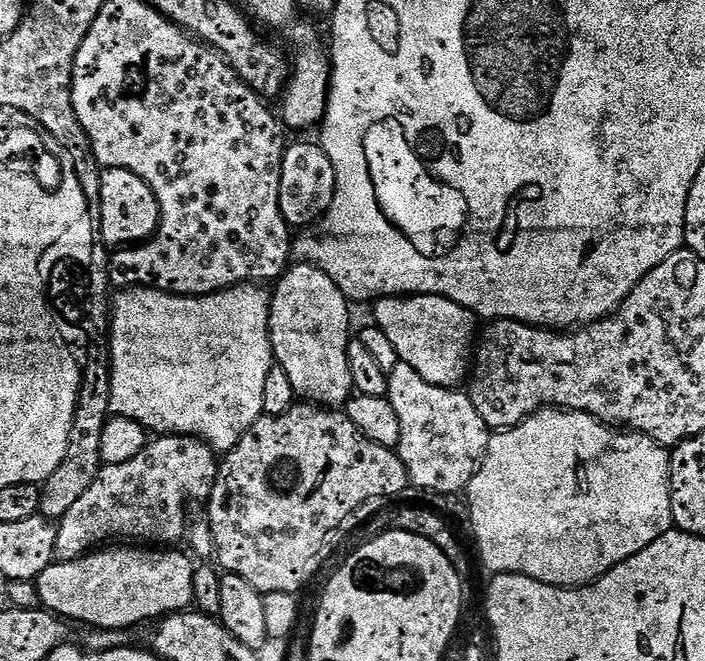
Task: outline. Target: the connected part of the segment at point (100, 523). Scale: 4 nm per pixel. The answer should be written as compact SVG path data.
M160 434L155 438L149 439L147 446L142 450L142 454L137 454L135 458L130 458L130 462L122 462L118 466L103 465L98 474L98 478L94 478L94 486L90 486L90 490L86 490L86 494L82 494L82 498L78 498L78 502L74 502L74 507L69 510L58 521L56 530L56 560L77 560L80 556L86 556L89 552L99 549L101 546L107 545L109 542L143 542L148 546L176 546L179 540L185 539L186 533L190 528L190 519L188 520L188 503L191 500L207 501L212 494L212 488L216 484L216 475L220 473L220 464L218 463L217 453L212 451L207 442L199 440L196 436L178 436L175 434Z

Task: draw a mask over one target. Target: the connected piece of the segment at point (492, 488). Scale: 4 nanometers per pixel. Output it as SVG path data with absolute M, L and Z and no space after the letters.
M549 407L535 412L517 428L497 431L489 439L484 461L480 463L480 468L466 489L466 501L472 512L470 528L471 531L480 532L480 560L492 574L513 572L559 588L580 588L584 584L592 584L599 576L604 576L611 568L618 566L618 562L626 562L626 558L638 554L640 548L650 546L654 538L662 538L662 534L673 531L670 506L671 473L669 449L641 432L617 430L585 412L570 412Z

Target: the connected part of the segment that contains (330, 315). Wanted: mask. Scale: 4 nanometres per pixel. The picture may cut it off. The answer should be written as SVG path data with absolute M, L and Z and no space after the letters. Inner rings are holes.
M296 262L275 281L268 334L272 337L275 363L286 370L301 401L329 410L340 410L354 395L350 362L346 362L348 308L350 302L330 282L328 275L312 264Z

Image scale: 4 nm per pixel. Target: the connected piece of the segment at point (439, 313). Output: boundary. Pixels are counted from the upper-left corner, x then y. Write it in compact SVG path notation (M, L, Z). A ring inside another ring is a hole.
M386 296L375 301L374 308L375 327L380 328L386 338L390 338L394 350L398 350L400 363L418 370L418 374L422 374L422 378L426 378L426 382L434 386L459 389L469 379L470 365L474 360L474 345L478 340L478 320L470 310L441 296Z

